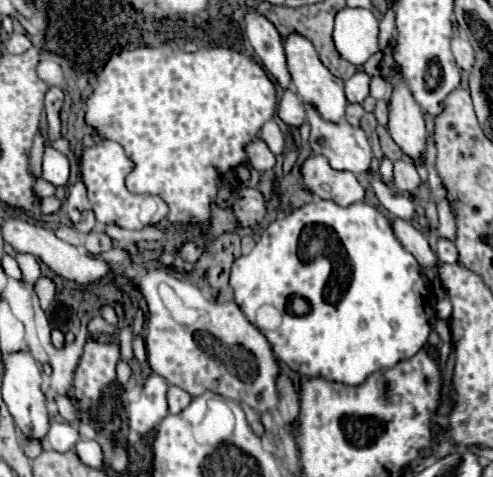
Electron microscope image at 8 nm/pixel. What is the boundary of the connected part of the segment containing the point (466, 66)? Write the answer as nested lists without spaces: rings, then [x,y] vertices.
[[[453,36],[451,38],[451,50],[453,50],[455,62],[463,70],[471,70],[471,66],[473,66],[473,48],[471,48],[471,44],[461,36]]]

